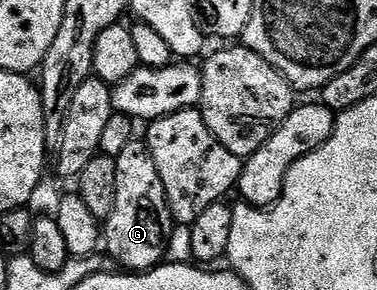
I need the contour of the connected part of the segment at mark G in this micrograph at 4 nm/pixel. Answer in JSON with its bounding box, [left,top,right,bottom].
[104,140,176,273]

